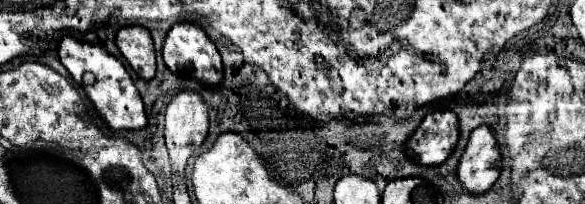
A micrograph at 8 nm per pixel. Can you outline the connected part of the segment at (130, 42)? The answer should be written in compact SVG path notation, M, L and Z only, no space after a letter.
M138 25L122 27L116 33L116 45L120 53L126 57L130 67L144 79L150 81L156 75L156 55L154 43L146 29Z

